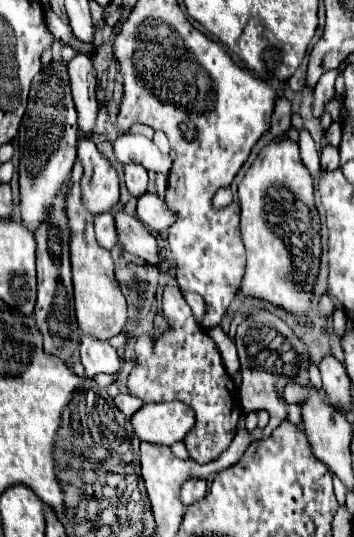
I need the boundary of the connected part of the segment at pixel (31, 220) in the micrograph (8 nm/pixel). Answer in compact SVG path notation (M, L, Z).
M51 62L45 70L39 72L39 76L31 84L29 92L29 104L27 112L19 126L19 206L21 206L21 218L27 230L37 232L39 226L47 220L47 216L53 210L53 200L61 192L61 188L69 182L71 168L77 158L77 112L73 108L71 88L69 88L69 76L65 62Z

